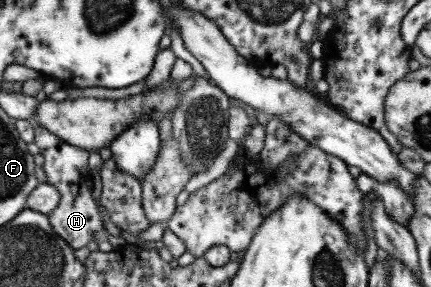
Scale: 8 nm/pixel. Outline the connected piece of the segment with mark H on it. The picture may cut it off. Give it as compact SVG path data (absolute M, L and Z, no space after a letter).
M34 126L34 144L43 156L43 171L46 183L58 189L60 200L58 206L45 217L47 228L52 230L70 249L76 250L86 247L90 240L101 244L109 236L104 229L104 222L100 218L96 207L96 198L92 198L92 174L88 169L88 151L77 146L69 145L55 134L40 126Z

